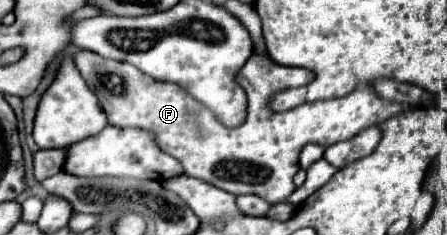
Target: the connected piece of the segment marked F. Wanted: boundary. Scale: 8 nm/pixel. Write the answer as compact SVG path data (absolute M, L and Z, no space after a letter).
M77 51L75 63L85 83L97 95L109 123L117 127L143 127L153 131L159 147L181 161L185 175L209 181L233 195L259 195L271 205L283 201L295 191L293 177L299 171L299 153L303 145L317 143L327 147L331 143L351 139L361 129L379 125L405 109L413 109L413 105L379 97L373 85L359 85L351 95L275 113L269 107L269 99L289 87L301 87L301 69L277 65L269 57L253 53L251 61L247 61L235 77L247 93L247 121L241 127L227 129L203 103L195 101L189 93L183 93L179 85L153 81L135 65L105 59L93 51Z

